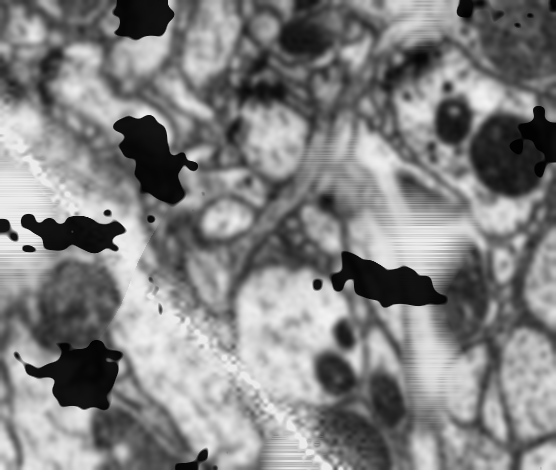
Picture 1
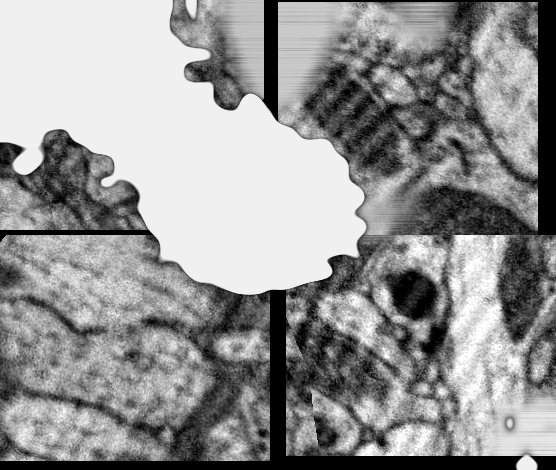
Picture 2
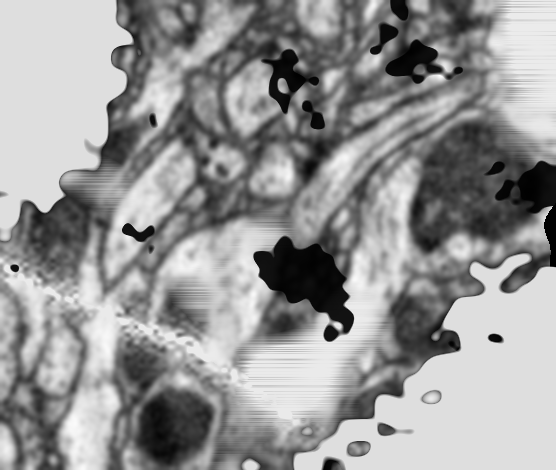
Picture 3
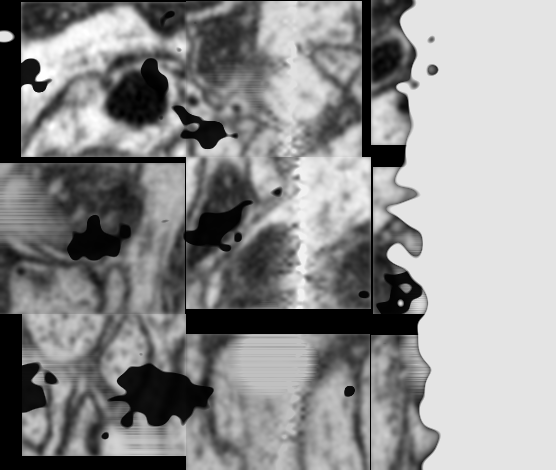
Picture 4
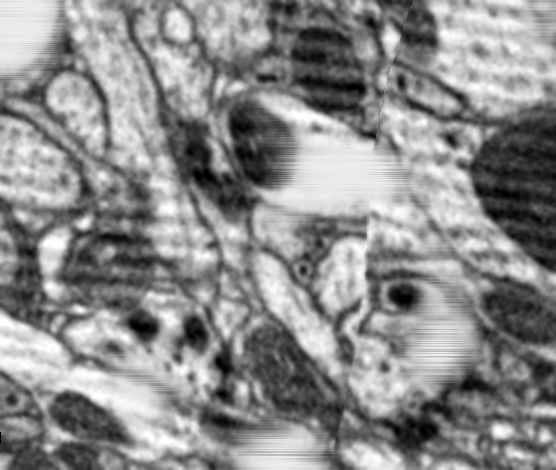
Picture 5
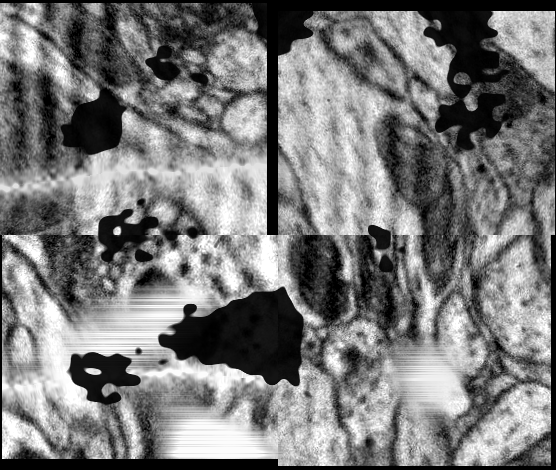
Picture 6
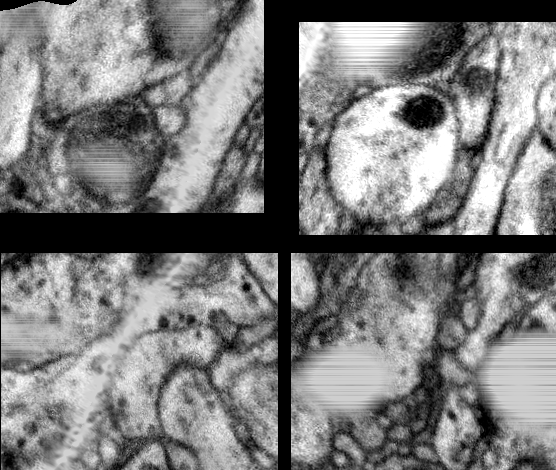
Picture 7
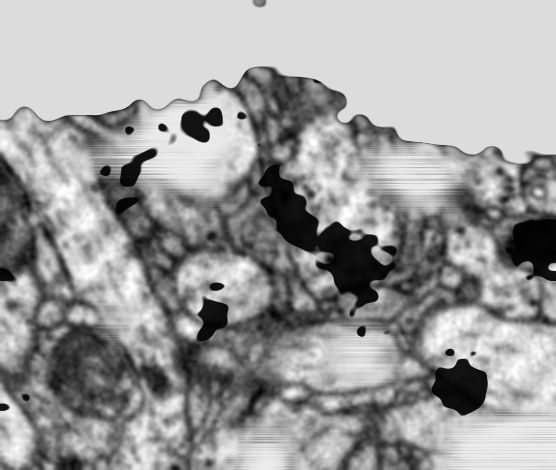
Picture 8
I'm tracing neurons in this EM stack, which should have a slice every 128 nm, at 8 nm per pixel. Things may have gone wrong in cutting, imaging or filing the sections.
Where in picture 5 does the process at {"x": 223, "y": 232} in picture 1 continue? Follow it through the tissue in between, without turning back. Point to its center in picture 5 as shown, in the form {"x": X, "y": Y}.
{"x": 348, "y": 272}

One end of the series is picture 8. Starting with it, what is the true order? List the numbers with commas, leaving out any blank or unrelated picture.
8, 7, 1, 3, 6, 5, 4, 2

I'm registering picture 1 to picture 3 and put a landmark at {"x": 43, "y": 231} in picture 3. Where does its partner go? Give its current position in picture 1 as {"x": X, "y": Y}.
{"x": 458, "y": 266}

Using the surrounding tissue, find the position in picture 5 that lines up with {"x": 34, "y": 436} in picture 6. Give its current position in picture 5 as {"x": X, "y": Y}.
{"x": 270, "y": 195}

